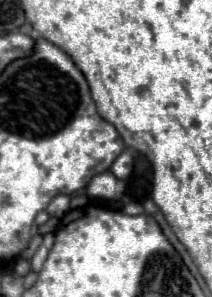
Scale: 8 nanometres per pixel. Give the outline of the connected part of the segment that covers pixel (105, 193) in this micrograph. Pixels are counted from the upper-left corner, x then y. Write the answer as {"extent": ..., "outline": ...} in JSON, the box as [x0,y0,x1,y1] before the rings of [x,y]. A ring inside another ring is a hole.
{"extent":[86,172,124,200],"outline":[[[102,172],[96,174],[88,188],[86,188],[88,198],[102,198],[102,200],[120,200],[124,194],[124,182],[116,180],[116,176],[112,176],[112,172]]]}

